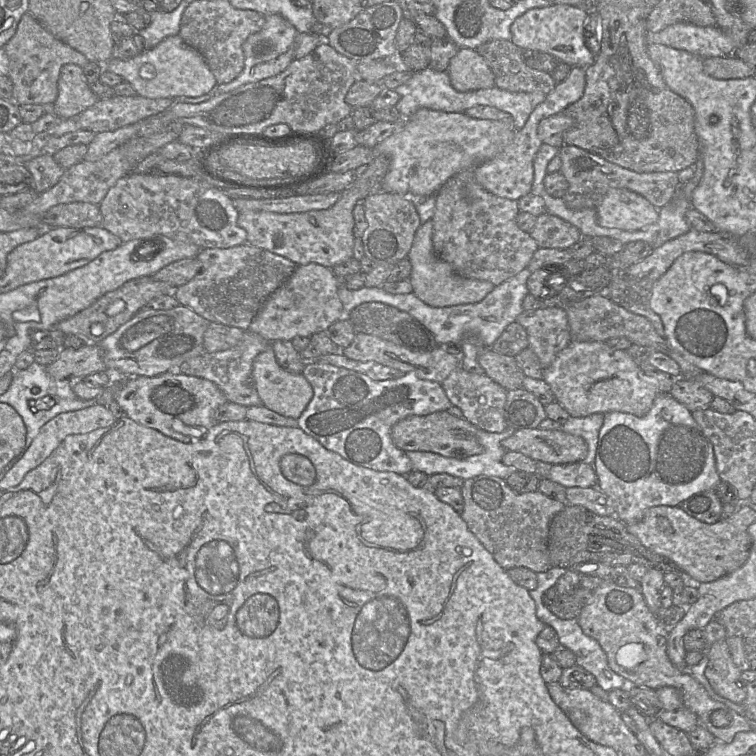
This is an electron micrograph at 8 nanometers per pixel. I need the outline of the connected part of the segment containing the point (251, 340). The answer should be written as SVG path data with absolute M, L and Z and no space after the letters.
M246 330L246 331L244 331L243 337L240 340L240 342L238 344L236 344L235 346L233 346L232 348L222 350L222 351L217 351L217 352L207 352L207 351L205 351L201 355L187 359L186 361L181 363L175 370L170 370L170 371L175 371L179 374L186 374L186 375L190 375L190 376L201 377L201 378L207 379L207 380L215 383L218 386L218 388L224 393L227 401L235 402L237 404L244 405L246 407L259 406L259 405L262 405L262 401L261 401L261 398L260 398L256 388L255 388L255 381L254 381L254 378L253 378L253 362L254 362L256 356L258 354L260 354L261 352L263 352L269 345L271 345L271 342L269 342L267 339L265 339L261 335L254 333L250 330Z

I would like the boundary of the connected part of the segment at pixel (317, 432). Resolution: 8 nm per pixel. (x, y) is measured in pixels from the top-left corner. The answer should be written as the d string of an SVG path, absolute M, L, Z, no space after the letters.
M315 360L307 362L302 375L312 386L313 397L297 419L298 427L326 449L338 453L356 465L376 471L389 471L406 476L413 470L406 452L397 448L391 438L391 429L398 421L409 416L447 411L452 406L440 383L422 379L412 372L396 379L373 380L365 374Z

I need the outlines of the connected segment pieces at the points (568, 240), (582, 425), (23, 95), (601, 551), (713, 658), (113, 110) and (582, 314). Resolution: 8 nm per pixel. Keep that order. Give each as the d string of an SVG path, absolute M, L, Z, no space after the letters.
M547 211L537 216L534 229L529 234L539 248L568 249L582 238L582 234L577 227Z
M593 413L585 417L569 417L562 423L562 430L569 434L582 437L588 445L588 454L583 460L594 467L598 437L603 425L604 414Z
M29 12L21 17L15 34L3 48L9 59L8 77L13 83L13 101L17 105L40 104L50 107L58 95L58 78L62 66L76 64L83 68L89 62L82 53L54 37Z
M566 505L552 518L548 534L548 554L553 567L571 568L582 562L597 561L626 567L636 563L646 568L659 569L663 573L681 572L670 560L645 548L617 517L600 516L577 505Z
M726 639L713 643L706 655L705 676L712 689L732 702L742 704L747 694L747 683L741 677L742 671L732 661Z
M139 95L98 99L78 115L80 130L97 134L115 131L159 114L174 104L174 98L147 98Z
M605 293L596 294L591 297L579 301L569 301L566 305L566 313L568 316L568 324L572 341L602 341L615 337L625 337L632 342L641 346L653 348L660 351L673 360L675 360L680 369L680 378L694 379L702 372L698 367L687 361L665 337L660 336L655 331L651 322L644 316L632 313L622 306L614 303Z

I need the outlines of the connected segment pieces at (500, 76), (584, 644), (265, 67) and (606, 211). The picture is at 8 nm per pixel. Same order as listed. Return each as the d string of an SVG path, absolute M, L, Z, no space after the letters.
M494 39L477 48L495 77L495 86L510 92L550 93L556 86L552 75L528 66L523 49L512 41Z
M535 603L535 606L537 618L556 631L559 644L574 653L576 664L593 674L601 688L607 692L613 689L627 689L629 684L626 679L612 670L600 644L584 634L577 618L560 619L544 603L543 606Z
M278 14L267 15L263 28L259 32L250 35L243 44L245 55L243 71L231 82L217 84L217 95L283 72L295 59L295 41L298 34L296 28L283 16Z
M625 188L609 190L595 209L601 226L626 231L644 229L659 219L659 209Z

